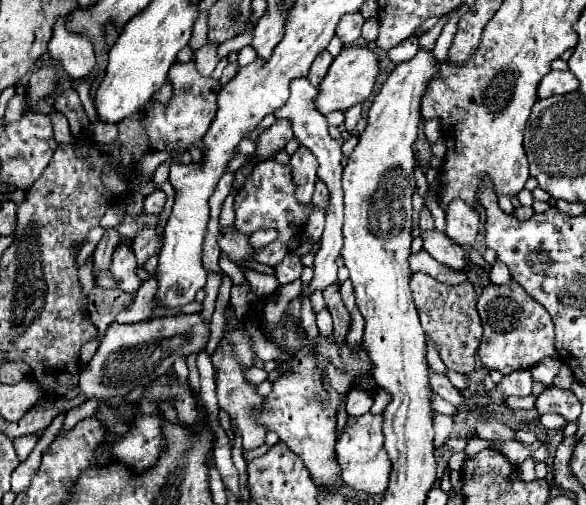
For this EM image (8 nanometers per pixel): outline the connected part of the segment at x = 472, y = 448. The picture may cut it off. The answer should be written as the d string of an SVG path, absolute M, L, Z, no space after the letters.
M481 438L471 439L468 441L465 452L468 457L471 457L486 448L490 448L488 441Z

